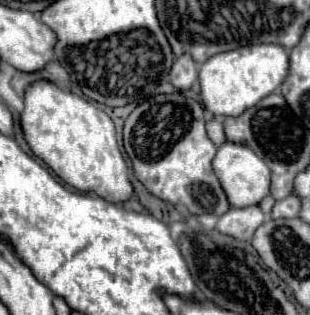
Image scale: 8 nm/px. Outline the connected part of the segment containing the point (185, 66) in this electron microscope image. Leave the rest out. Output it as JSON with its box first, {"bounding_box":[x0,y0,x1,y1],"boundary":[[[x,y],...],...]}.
{"bounding_box":[169,53,199,91],"boundary":[[[185,53],[185,55],[175,59],[175,63],[173,63],[171,71],[169,71],[169,81],[171,81],[171,85],[175,89],[185,91],[197,81],[197,73],[199,73],[197,63],[191,59],[189,53]]]}

